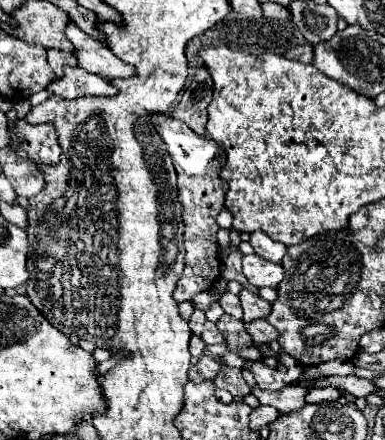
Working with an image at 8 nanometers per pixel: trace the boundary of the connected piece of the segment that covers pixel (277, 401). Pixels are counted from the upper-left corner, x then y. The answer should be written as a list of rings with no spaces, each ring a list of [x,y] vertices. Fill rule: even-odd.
[[[289,385],[287,389],[283,389],[281,393],[273,395],[271,391],[263,391],[259,387],[255,387],[251,393],[259,399],[259,403],[263,405],[271,405],[275,407],[279,413],[291,413],[291,411],[299,411],[305,405],[305,393],[309,391],[309,387],[301,387],[301,385]]]

